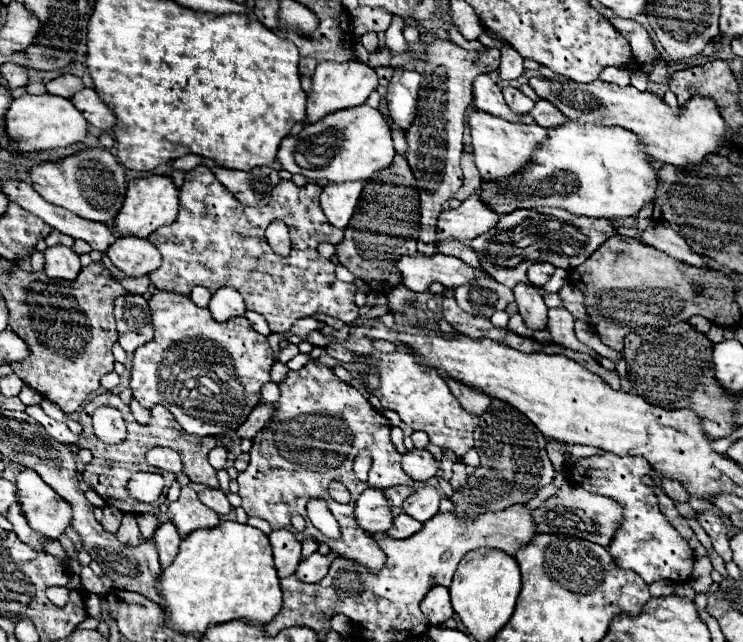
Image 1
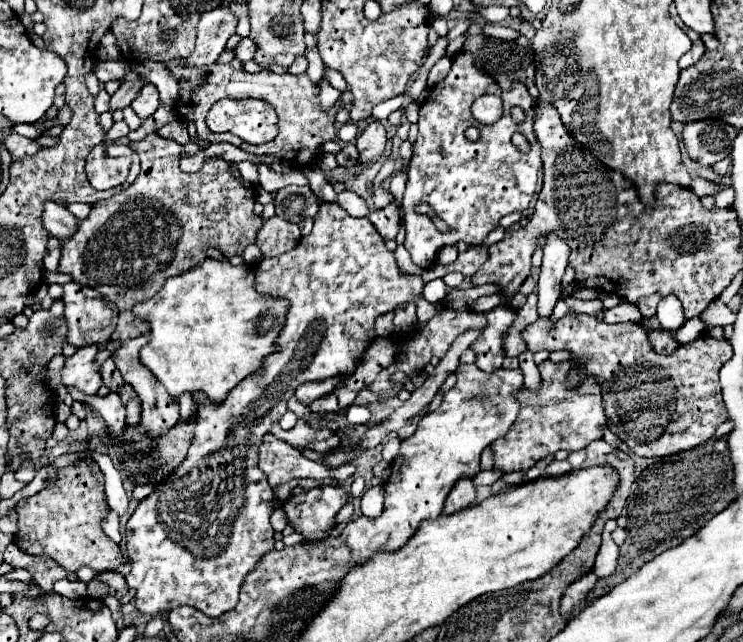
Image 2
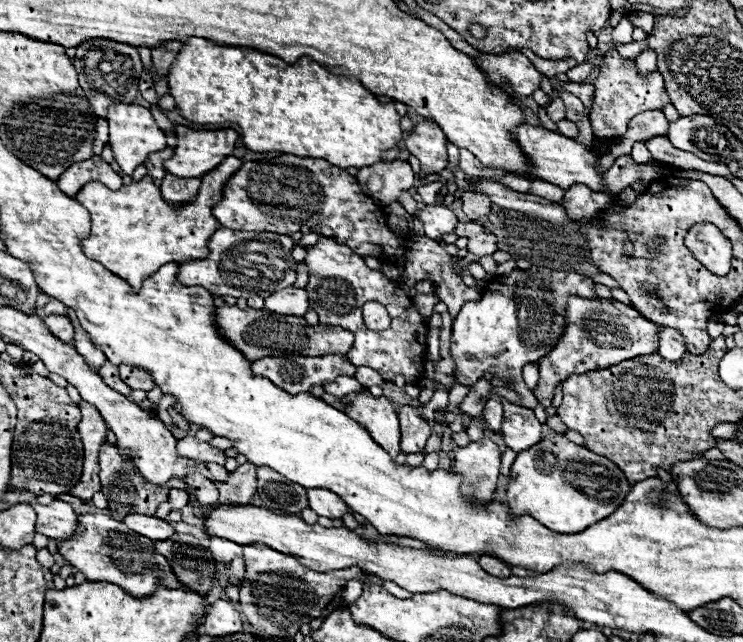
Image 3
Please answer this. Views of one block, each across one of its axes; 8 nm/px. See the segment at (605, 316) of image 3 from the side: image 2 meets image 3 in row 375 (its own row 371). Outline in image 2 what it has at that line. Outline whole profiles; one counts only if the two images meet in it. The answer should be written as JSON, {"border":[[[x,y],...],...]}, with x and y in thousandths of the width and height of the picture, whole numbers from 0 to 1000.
{"border":[[[735,561],[724,567],[729,583],[729,604],[724,614],[711,611],[708,604],[700,607],[700,642],[692,654],[684,676],[662,688],[662,707],[665,707],[665,732],[684,735],[708,735],[713,726],[719,726],[727,713],[746,707],[748,701],[775,704],[786,701],[789,692],[797,685],[816,685],[821,692],[832,695],[832,679],[821,673],[816,660],[816,642],[810,639],[810,604],[802,589],[791,586],[783,589],[778,601],[770,601],[767,579],[773,573],[783,573],[778,561],[762,561],[762,564],[743,564]]]}

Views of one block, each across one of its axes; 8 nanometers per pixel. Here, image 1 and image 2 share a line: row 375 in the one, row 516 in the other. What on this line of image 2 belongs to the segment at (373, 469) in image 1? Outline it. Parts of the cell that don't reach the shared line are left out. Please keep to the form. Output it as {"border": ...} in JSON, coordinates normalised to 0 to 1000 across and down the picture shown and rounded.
{"border":[[[431,757],[388,776],[382,782],[382,798],[409,841],[425,841],[436,838],[450,822],[450,804],[463,785],[466,766],[460,760]]]}

